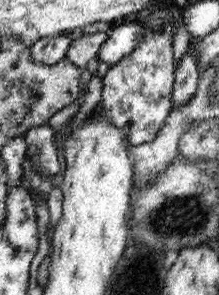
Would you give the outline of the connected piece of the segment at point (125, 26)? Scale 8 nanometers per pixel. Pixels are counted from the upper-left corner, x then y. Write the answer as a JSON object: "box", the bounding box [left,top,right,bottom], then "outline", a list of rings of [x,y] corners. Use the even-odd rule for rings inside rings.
{"box":[98,20,140,65],"outline":[[[128,20],[116,23],[108,31],[108,38],[100,47],[98,56],[101,61],[108,61],[110,65],[127,55],[131,48],[138,42],[140,25]]]}

